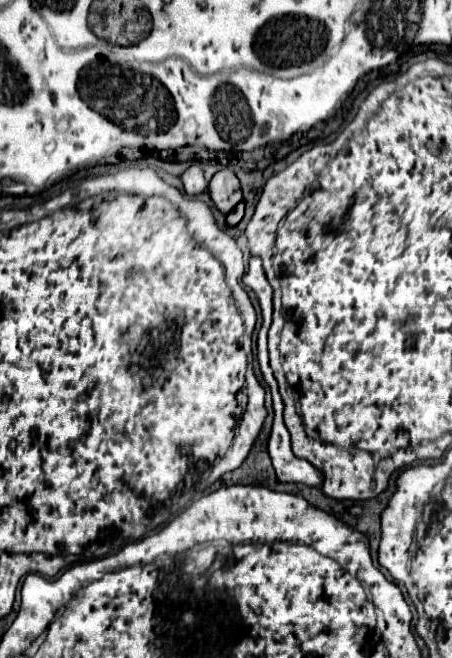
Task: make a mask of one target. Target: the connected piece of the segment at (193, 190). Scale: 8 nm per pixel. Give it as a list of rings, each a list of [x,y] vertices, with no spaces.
[[[190,166],[184,174],[182,174],[182,184],[184,184],[184,190],[188,196],[194,196],[194,194],[200,194],[206,190],[206,178],[204,178],[204,172],[200,166]]]

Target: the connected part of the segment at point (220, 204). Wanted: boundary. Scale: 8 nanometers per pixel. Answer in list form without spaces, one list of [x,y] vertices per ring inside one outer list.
[[[228,168],[216,172],[208,184],[208,192],[212,202],[222,214],[228,214],[236,208],[236,204],[242,200],[242,190],[236,174]]]

